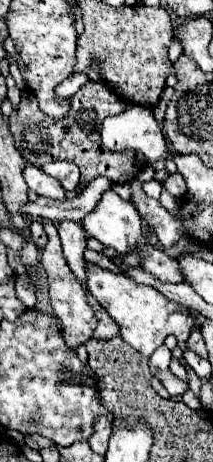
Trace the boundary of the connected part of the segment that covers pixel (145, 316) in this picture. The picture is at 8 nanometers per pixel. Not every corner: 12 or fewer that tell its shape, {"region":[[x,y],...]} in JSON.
{"region":[[87,264],[85,286],[151,356],[169,334],[187,342],[185,306],[151,286]]}

